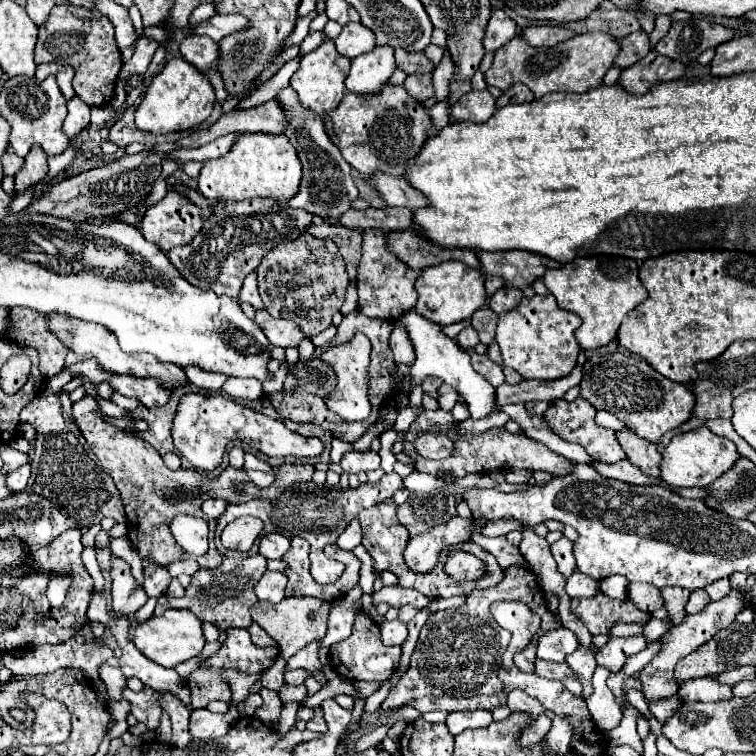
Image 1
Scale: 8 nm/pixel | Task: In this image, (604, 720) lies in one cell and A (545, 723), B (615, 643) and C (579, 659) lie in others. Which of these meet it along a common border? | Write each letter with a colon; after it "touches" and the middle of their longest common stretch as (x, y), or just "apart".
A: apart
B: touches (604, 668)
C: touches (591, 683)

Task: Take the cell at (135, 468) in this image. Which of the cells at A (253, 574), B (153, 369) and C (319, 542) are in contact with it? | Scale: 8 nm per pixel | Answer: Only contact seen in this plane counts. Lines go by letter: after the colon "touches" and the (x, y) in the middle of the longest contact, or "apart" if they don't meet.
A: touches (217, 565)
B: apart
C: touches (270, 500)

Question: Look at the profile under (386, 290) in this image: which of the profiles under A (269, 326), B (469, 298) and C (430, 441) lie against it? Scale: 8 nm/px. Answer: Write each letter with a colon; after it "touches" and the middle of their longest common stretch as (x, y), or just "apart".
A: apart
B: touches (416, 290)
C: apart

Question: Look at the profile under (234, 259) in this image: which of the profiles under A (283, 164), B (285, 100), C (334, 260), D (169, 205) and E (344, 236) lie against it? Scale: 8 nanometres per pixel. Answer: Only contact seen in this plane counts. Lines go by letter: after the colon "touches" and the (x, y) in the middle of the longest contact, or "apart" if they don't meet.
A: touches (253, 198)
B: touches (303, 209)
C: touches (277, 245)
D: touches (195, 235)
E: touches (310, 223)

